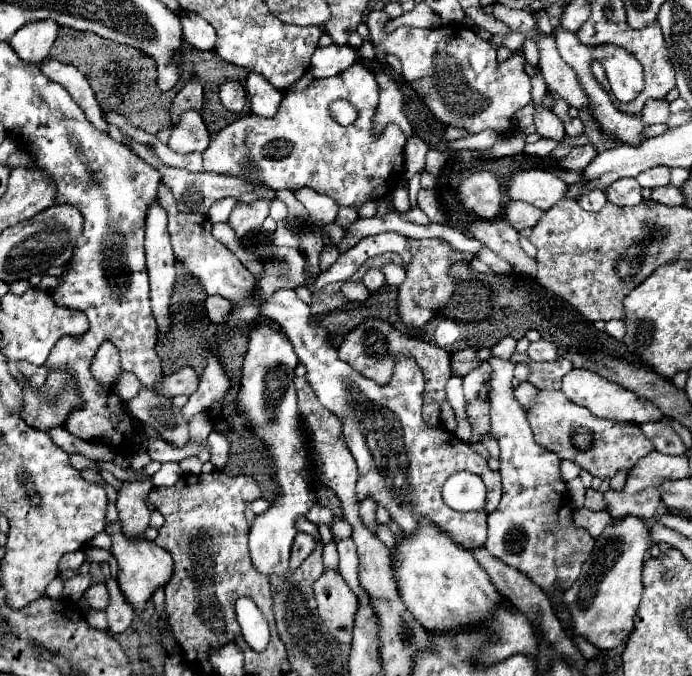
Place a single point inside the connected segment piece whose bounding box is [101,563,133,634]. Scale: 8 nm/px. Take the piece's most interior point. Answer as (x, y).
(120, 613)

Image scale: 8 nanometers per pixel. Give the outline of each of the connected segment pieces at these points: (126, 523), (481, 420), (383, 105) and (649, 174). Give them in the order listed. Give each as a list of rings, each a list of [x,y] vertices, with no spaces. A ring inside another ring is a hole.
[[[121,482],[117,490],[117,510],[123,530],[129,536],[137,536],[149,526],[149,508],[147,508],[147,494],[151,492],[153,482]]]
[[[477,398],[471,404],[467,404],[465,410],[467,410],[467,418],[469,418],[471,426],[473,426],[471,442],[479,442],[479,438],[491,430],[491,424],[489,424],[489,402],[487,402],[487,398],[485,400]]]
[[[381,72],[375,74],[375,80],[379,84],[379,106],[375,112],[375,132],[379,132],[387,122],[395,122],[399,128],[407,130],[409,122],[403,112],[403,94],[399,88],[399,82],[395,82],[389,74]]]
[[[659,166],[659,168],[651,168],[651,170],[645,170],[643,174],[637,176],[637,182],[643,186],[643,188],[661,188],[661,186],[669,186],[671,184],[671,170],[667,166]]]

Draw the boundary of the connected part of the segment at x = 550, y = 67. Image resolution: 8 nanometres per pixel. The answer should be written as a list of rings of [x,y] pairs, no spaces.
[[[537,32],[533,36],[533,40],[539,48],[539,68],[541,68],[545,82],[547,82],[547,88],[551,88],[561,98],[565,98],[569,102],[569,106],[587,108],[587,96],[581,90],[575,72],[559,56],[557,46],[555,46],[555,38]]]

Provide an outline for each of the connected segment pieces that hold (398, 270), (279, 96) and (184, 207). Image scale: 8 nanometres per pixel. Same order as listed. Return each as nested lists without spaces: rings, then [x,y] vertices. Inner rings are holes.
[[[387,262],[381,266],[383,274],[385,274],[385,280],[389,286],[399,286],[401,280],[405,280],[405,270],[401,264],[395,264],[395,262]]]
[[[251,72],[245,80],[245,88],[247,88],[247,96],[249,96],[249,104],[251,104],[251,114],[255,116],[275,116],[281,100],[283,100],[283,92],[275,90],[261,74]]]
[[[131,142],[129,144],[131,152],[137,154],[139,158],[145,158],[147,164],[155,166],[155,170],[159,170],[161,174],[161,182],[171,190],[171,194],[175,196],[175,202],[177,202],[177,208],[181,212],[195,212],[195,214],[207,214],[209,206],[219,200],[219,198],[225,198],[225,196],[233,196],[237,200],[243,200],[243,202],[253,202],[257,198],[275,198],[275,190],[271,188],[253,188],[249,186],[247,182],[239,182],[239,178],[223,178],[223,174],[205,174],[205,172],[187,172],[187,170],[179,170],[179,168],[171,168],[171,166],[163,166],[159,162],[159,158],[155,158],[153,150],[139,144],[139,142]]]

